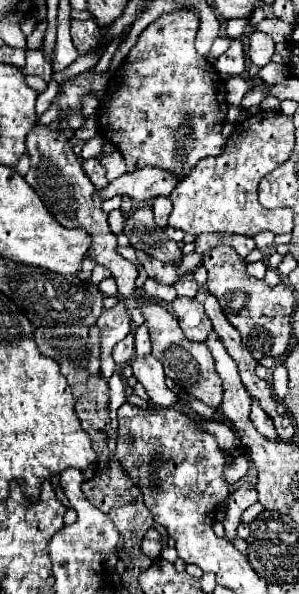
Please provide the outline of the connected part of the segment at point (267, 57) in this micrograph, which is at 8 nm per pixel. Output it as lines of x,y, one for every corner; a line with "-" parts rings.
253,32
251,40
249,40
249,58
253,64
257,64
259,68
267,66
271,62
271,56
275,52
275,42
271,40
271,36
263,34
263,32

